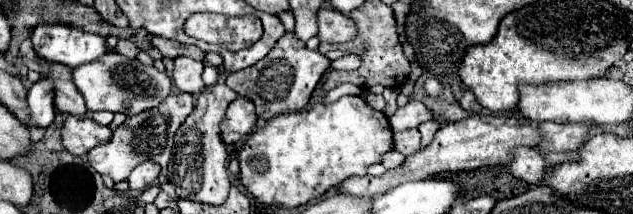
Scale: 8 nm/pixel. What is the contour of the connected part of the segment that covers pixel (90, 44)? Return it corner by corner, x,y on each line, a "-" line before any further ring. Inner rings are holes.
61,24
37,26
31,34
31,46
39,58
67,64
69,68
93,62
107,52
103,36
93,36
79,28

